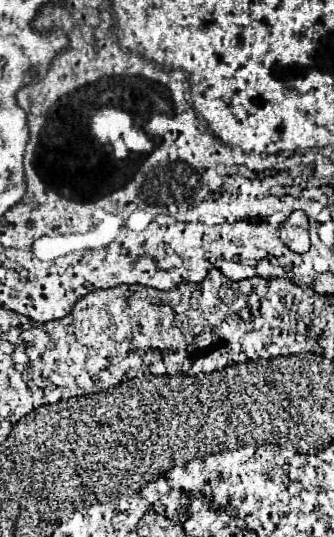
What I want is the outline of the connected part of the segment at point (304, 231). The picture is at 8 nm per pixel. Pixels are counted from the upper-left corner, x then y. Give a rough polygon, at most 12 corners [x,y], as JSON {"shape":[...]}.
{"shape":[[293,211],[281,227],[283,243],[309,251],[309,219]]}

